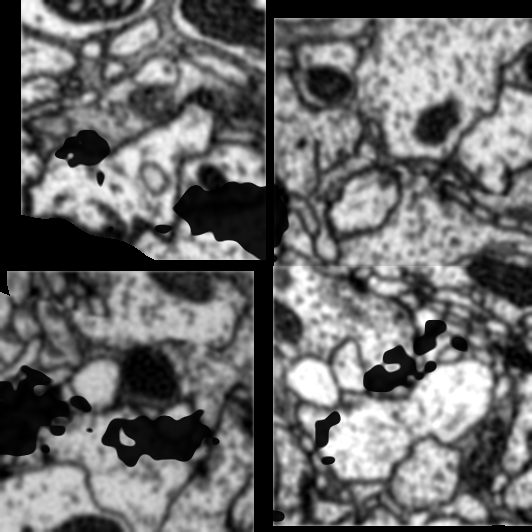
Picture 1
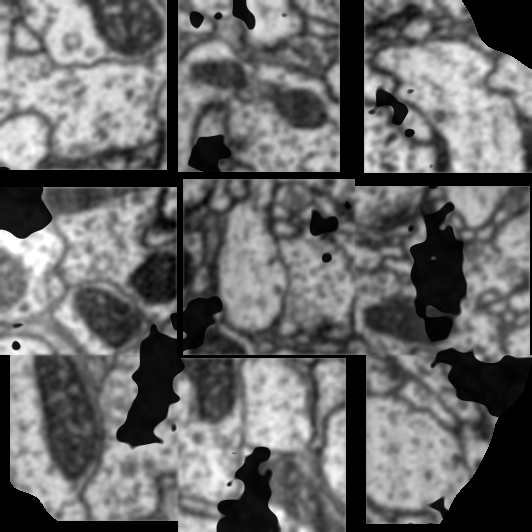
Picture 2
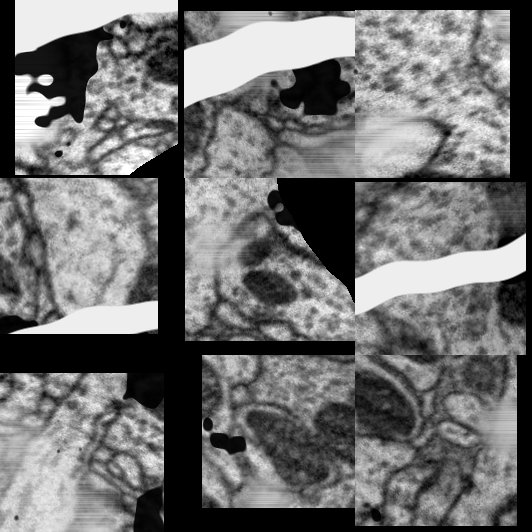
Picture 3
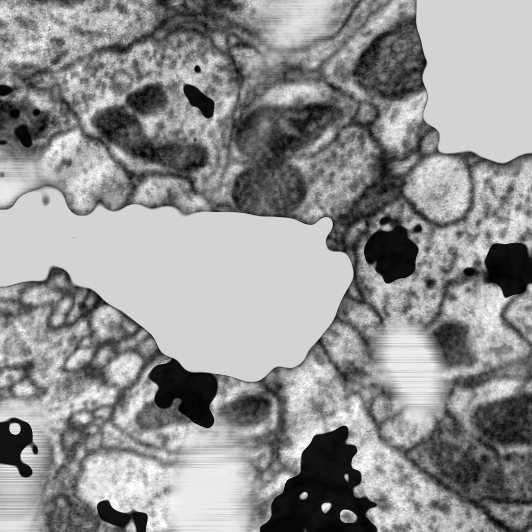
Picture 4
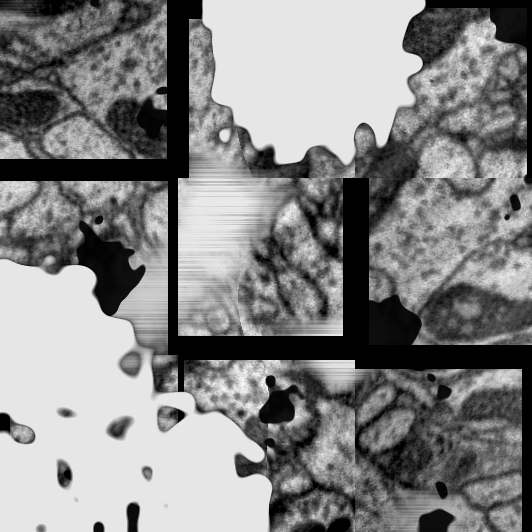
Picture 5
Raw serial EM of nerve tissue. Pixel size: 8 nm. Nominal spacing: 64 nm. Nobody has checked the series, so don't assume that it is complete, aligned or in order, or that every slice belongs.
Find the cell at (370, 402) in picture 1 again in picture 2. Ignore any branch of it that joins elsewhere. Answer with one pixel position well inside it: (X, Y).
(444, 80)

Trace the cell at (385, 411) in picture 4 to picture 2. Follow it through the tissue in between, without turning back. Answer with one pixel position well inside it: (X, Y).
(184, 21)

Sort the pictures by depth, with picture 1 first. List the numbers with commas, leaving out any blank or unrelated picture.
1, 2, 5, 3, 4

